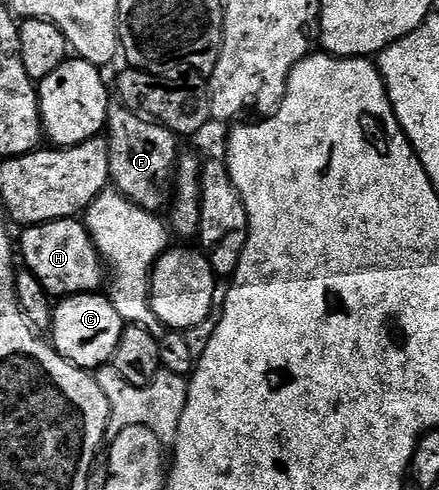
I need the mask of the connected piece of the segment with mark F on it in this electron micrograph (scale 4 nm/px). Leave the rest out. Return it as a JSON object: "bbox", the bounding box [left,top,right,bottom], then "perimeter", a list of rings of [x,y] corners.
{"bbox":[105,105,178,213],"perimeter":[[[120,105],[110,106],[105,131],[109,140],[109,178],[112,186],[137,207],[161,213],[169,199],[169,178],[177,163],[178,136],[161,123],[154,123],[152,119]]]}

